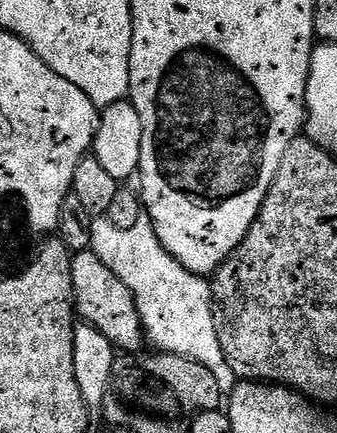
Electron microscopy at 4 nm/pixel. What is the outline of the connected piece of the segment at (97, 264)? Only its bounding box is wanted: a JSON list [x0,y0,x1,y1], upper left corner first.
[72,251,146,351]

